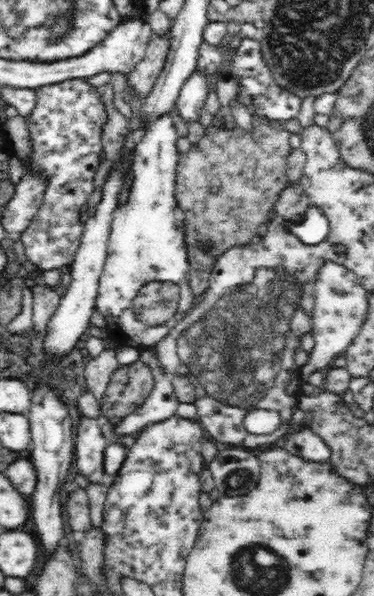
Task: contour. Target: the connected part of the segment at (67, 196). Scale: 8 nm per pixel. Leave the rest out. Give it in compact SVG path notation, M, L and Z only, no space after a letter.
M84 78L47 84L34 91L36 107L26 116L32 139L32 154L23 166L26 172L46 173L48 185L44 202L22 232L21 240L27 260L45 271L70 267L80 248L84 232L80 208L87 204L93 192L94 176L101 163L105 108L103 102L99 102L95 87Z

